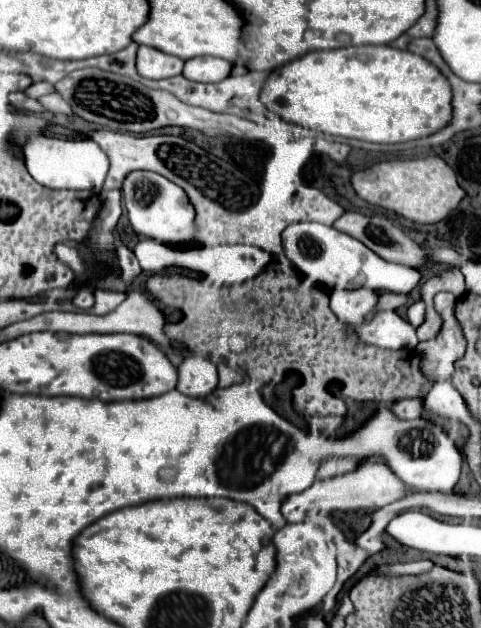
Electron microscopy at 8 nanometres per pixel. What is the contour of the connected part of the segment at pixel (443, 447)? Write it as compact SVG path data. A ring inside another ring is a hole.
M378 410L362 428L352 432L346 438L326 438L312 436L308 442L308 454L312 458L356 458L356 462L364 462L364 458L372 458L372 454L384 454L388 458L388 466L396 470L396 476L410 484L412 492L448 492L454 488L462 468L462 454L456 444L444 434L440 426L430 424L424 418L418 420L400 420L392 416L390 410Z

